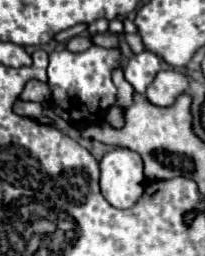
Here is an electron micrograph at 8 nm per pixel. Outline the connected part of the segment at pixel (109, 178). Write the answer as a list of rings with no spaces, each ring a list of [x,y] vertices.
[[[117,148],[103,156],[101,194],[115,208],[131,208],[143,194],[143,162],[141,156],[127,148]]]

